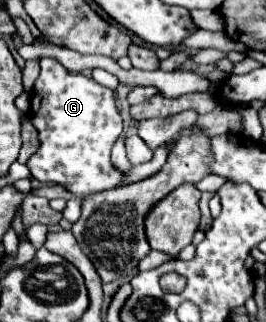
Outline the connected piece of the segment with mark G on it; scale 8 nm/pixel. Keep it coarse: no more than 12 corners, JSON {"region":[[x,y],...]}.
{"region":[[41,59],[27,167],[73,197],[121,187],[115,93]]}

